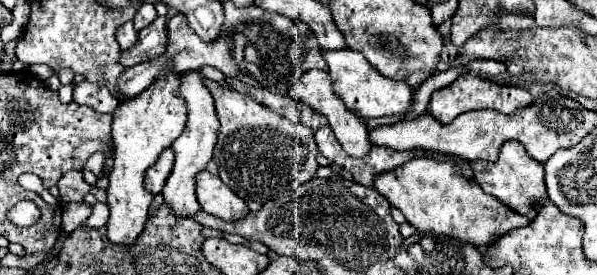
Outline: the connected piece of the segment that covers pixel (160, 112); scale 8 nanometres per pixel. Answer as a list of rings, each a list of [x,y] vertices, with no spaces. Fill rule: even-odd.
[[[162,73],[150,89],[144,89],[138,97],[120,103],[112,113],[116,157],[110,173],[110,185],[106,189],[106,205],[110,207],[106,229],[108,239],[116,245],[130,245],[130,241],[136,241],[138,233],[142,233],[148,219],[148,207],[152,203],[152,195],[146,193],[144,187],[144,173],[154,165],[158,155],[174,143],[174,137],[178,137],[186,125],[186,105],[182,105],[182,97],[174,93],[174,89],[178,89],[178,77],[182,77],[182,73]]]

